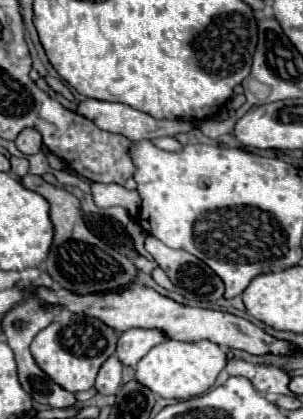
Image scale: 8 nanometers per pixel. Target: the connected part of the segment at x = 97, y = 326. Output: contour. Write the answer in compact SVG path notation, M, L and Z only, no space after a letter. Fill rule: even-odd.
M61 311L51 325L41 329L33 343L31 343L31 353L35 363L63 389L77 393L77 391L87 391L93 387L95 377L99 367L107 357L115 353L117 347L117 333L107 327L103 321L89 317L89 315L75 315Z

